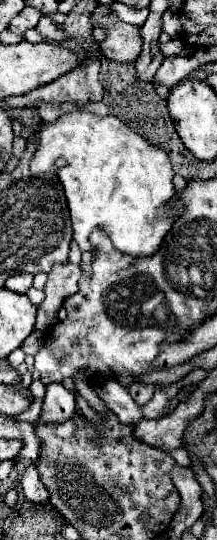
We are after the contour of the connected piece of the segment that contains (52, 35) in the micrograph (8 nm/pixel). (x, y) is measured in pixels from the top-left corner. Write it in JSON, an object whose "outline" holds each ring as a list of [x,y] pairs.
{"outline":[[[42,17],[40,21],[38,21],[38,25],[36,25],[36,31],[44,37],[44,39],[48,39],[48,41],[54,41],[54,43],[62,43],[64,39],[66,39],[66,35],[64,35],[64,31],[54,23],[54,21],[50,21],[48,17]]]}

